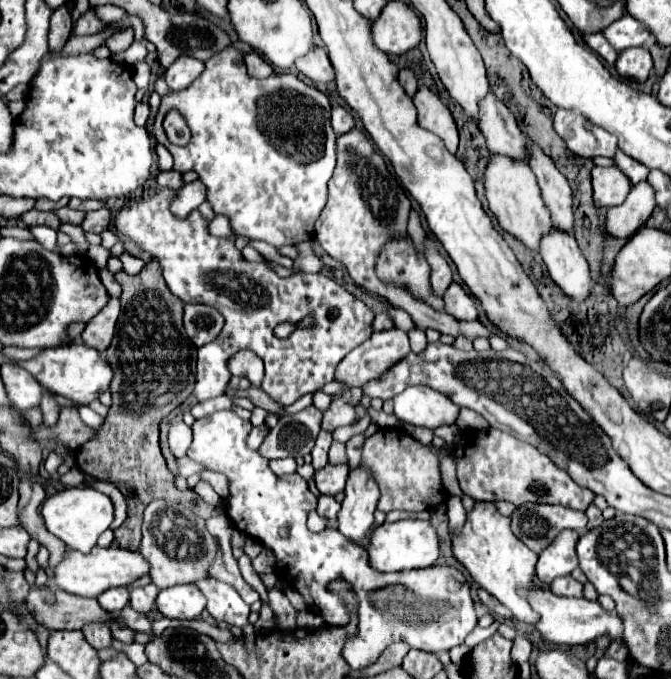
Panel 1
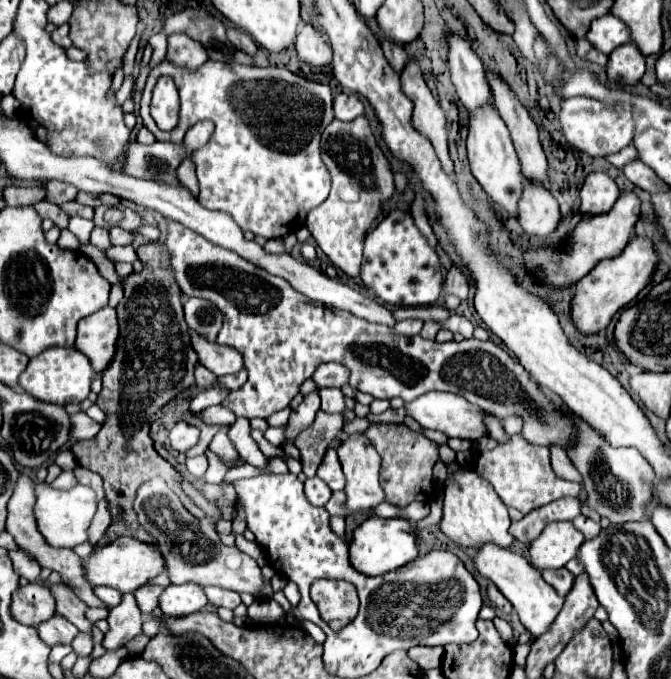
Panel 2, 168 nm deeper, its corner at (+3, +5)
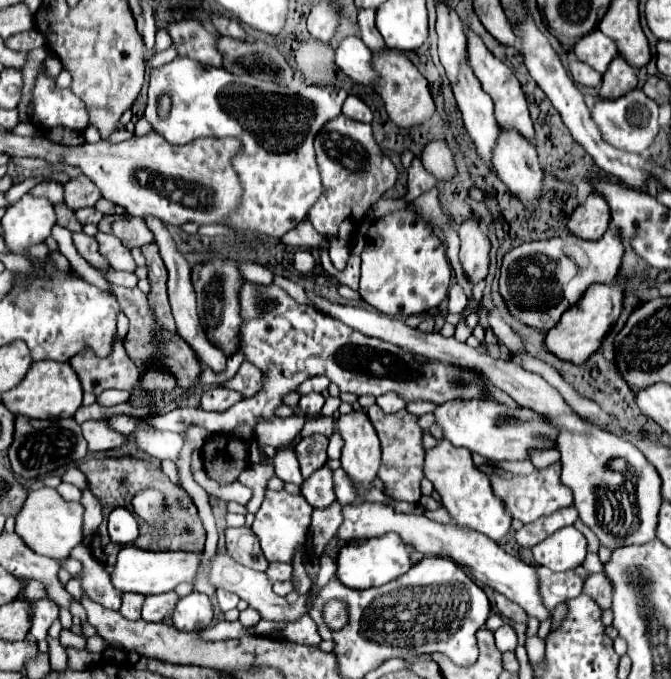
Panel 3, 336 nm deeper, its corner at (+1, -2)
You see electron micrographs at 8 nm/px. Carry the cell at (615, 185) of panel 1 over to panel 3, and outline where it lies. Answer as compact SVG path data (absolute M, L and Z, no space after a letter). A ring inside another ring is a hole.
M590 193L588 199L576 207L568 221L568 229L582 239L598 239L610 227L610 207L600 193Z

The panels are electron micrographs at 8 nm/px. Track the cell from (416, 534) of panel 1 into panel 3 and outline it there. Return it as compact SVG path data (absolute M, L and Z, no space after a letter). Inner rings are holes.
M386 533L372 539L350 541L338 553L338 571L336 577L352 589L368 589L374 585L384 585L400 575L404 575L412 567L408 549L404 541L396 533Z

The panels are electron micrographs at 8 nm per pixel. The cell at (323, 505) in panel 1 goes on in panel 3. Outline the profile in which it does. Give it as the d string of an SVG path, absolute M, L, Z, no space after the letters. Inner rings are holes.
M326 465L314 471L314 475L302 483L302 495L314 509L326 509L334 503L336 495L332 489L332 469Z

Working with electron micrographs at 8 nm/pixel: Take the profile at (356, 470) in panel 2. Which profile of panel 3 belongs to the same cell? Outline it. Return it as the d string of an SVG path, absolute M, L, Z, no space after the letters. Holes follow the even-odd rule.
M352 411L350 415L340 415L338 417L338 427L340 427L342 439L344 439L344 449L342 449L340 463L342 463L342 469L346 471L346 475L350 477L350 481L352 481L356 493L358 493L358 501L384 503L384 505L392 505L394 511L400 511L400 513L418 513L420 515L424 511L420 505L410 505L406 501L394 501L374 485L374 479L378 475L378 469L380 469L380 441L378 441L378 435L376 435L374 427L366 419L366 413L364 411Z

